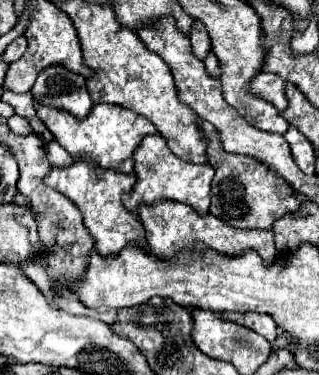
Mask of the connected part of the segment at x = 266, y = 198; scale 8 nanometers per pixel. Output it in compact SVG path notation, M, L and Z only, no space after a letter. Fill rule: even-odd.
M200 118L200 132L208 132L208 164L216 172L210 192L212 198L210 214L218 216L220 220L224 220L234 228L270 230L274 220L300 208L300 202L290 192L290 188L284 186L284 180L280 180L280 176L276 176L266 164L262 164L252 156L238 156L224 152L216 136L216 128L202 118Z

